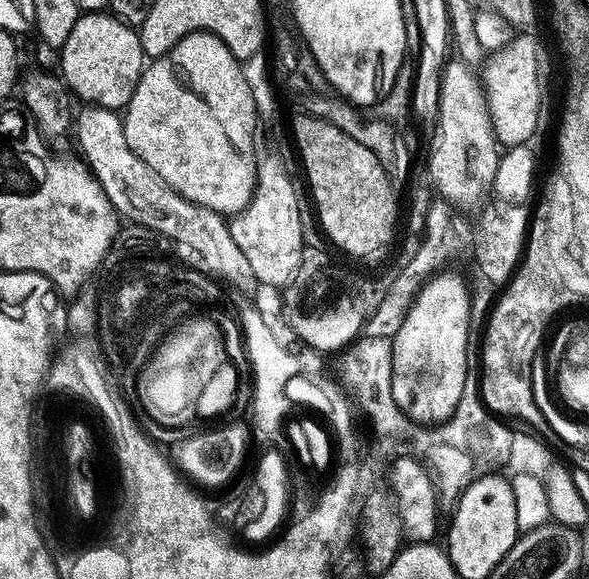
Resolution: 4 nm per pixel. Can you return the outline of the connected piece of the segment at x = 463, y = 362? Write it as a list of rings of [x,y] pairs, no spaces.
[[[441,272],[414,293],[400,329],[391,340],[395,402],[420,425],[437,425],[454,414],[469,367],[465,342],[469,340],[473,296],[467,293],[469,284],[463,276],[464,281],[455,272]]]

